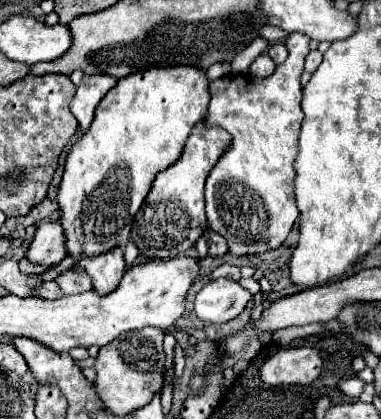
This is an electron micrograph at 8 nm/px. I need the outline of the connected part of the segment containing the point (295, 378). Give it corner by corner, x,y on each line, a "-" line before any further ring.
315,348
279,350
261,366
261,380
269,386
307,386
322,372
322,359

